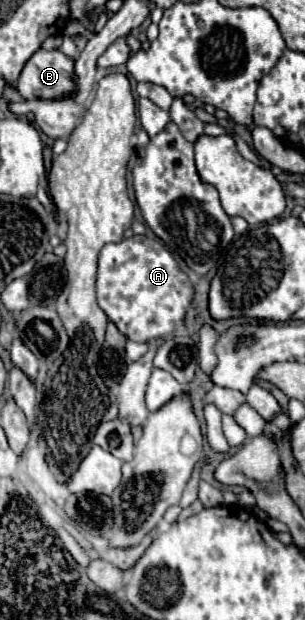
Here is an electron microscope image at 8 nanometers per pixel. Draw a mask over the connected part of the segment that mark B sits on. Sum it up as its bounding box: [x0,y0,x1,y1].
[16,50,74,100]

